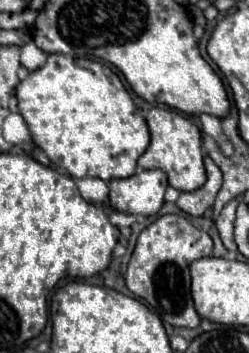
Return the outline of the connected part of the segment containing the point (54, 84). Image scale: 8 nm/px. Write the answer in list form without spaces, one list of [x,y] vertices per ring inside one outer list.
[[[50,55],[44,67],[32,71],[16,87],[18,109],[24,117],[34,143],[54,161],[58,167],[68,171],[72,177],[98,177],[110,181],[116,177],[130,177],[136,171],[136,161],[150,143],[148,125],[134,105],[130,93],[122,85],[120,77],[106,65],[90,59],[74,59],[70,55]]]

